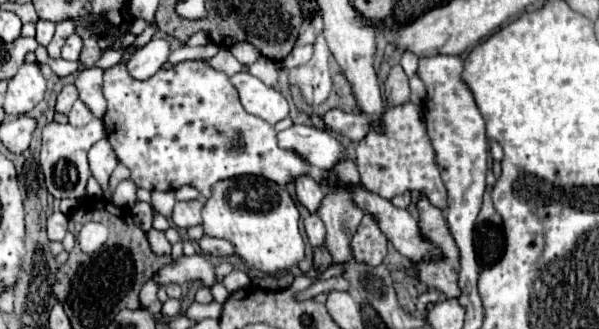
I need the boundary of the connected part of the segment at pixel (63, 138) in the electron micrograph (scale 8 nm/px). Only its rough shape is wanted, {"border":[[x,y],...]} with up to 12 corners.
{"border":[[50,122],[40,162],[48,192],[84,198],[88,150],[104,122],[84,128]]}

